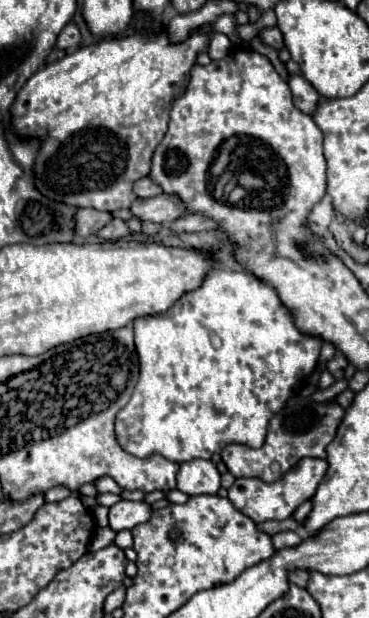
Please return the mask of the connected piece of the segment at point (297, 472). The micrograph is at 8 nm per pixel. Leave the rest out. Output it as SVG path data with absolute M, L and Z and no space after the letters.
M302 458L294 468L290 468L290 472L286 472L280 480L266 484L260 478L236 478L236 482L230 486L228 490L228 498L232 500L232 504L246 514L248 518L252 518L254 522L266 522L266 520L286 520L294 514L294 510L310 500L320 484L320 480L324 478L328 468L326 460L320 458Z

